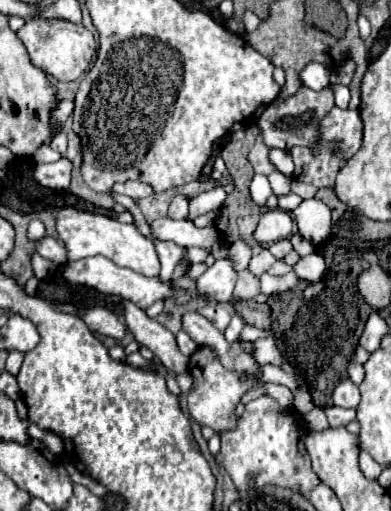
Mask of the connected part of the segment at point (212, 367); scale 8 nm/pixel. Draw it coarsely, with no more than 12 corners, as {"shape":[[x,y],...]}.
{"shape":[[210,347],[190,357],[190,415],[218,433],[252,387],[224,369]]}

